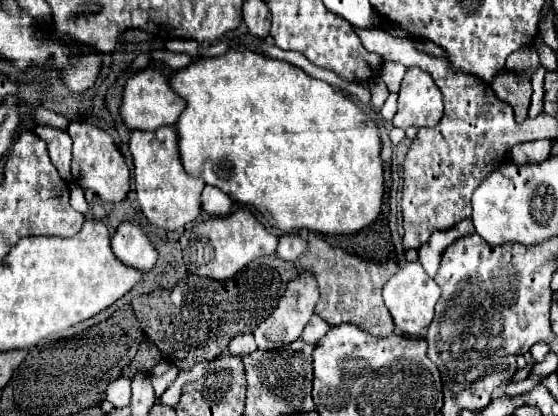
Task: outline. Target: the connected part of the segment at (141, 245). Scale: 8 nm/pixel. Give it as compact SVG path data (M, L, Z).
M122 222L114 232L112 252L122 264L140 272L148 272L156 262L156 248L148 236L130 222Z

